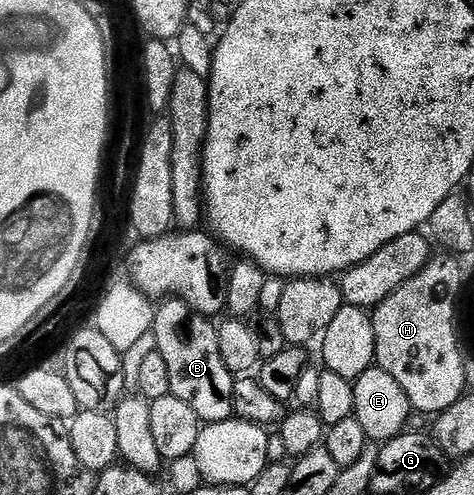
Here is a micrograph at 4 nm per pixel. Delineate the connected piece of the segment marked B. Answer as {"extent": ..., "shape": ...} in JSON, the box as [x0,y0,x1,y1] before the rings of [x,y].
{"extent":[153,297,236,424],"shape":[[[181,297],[163,298],[157,304],[154,313],[153,339],[153,346],[160,353],[160,357],[164,357],[164,361],[168,364],[168,374],[172,376],[171,395],[180,397],[180,401],[184,401],[184,405],[191,407],[192,413],[196,413],[203,424],[219,423],[234,415],[236,376],[230,372],[228,365],[224,365],[224,357],[220,357],[218,328],[207,316],[202,315],[187,299]]]}

